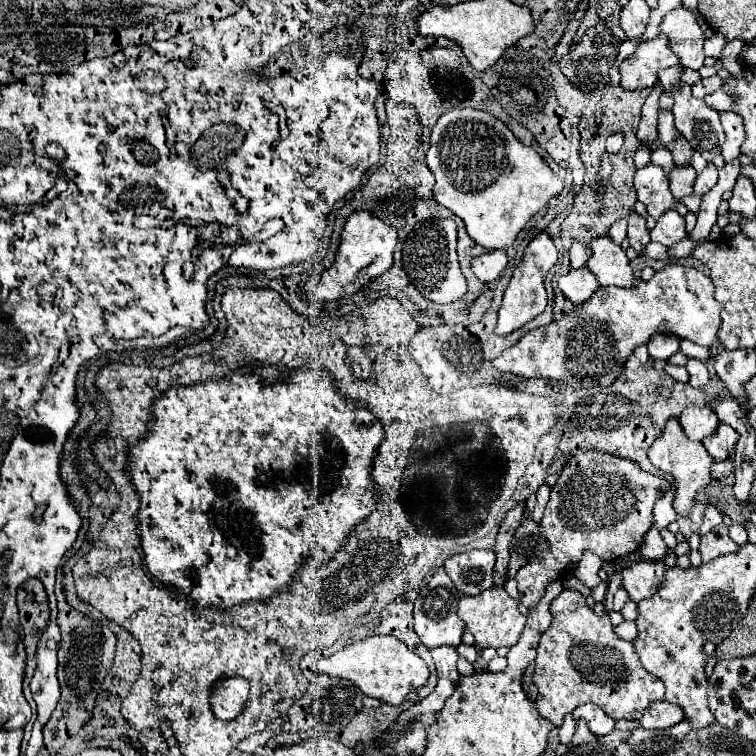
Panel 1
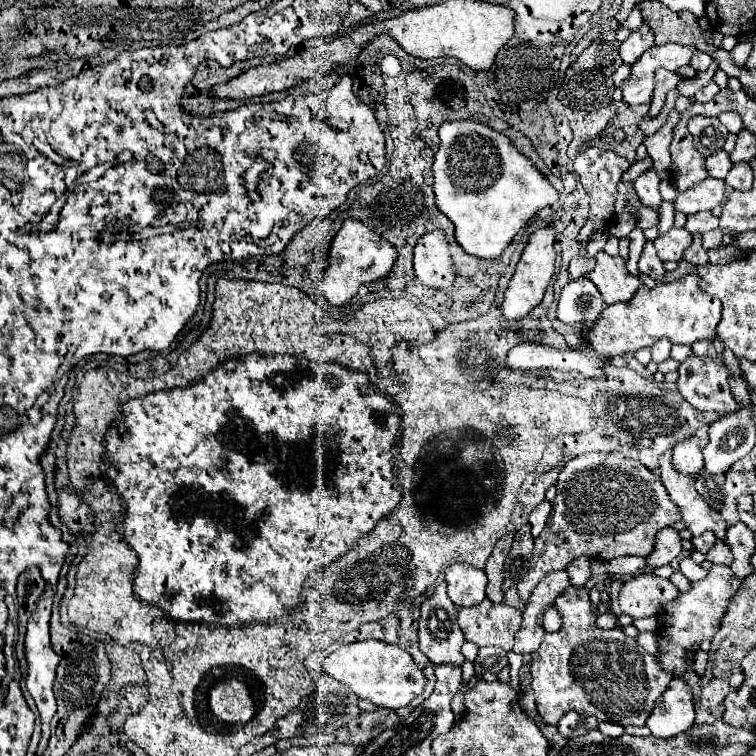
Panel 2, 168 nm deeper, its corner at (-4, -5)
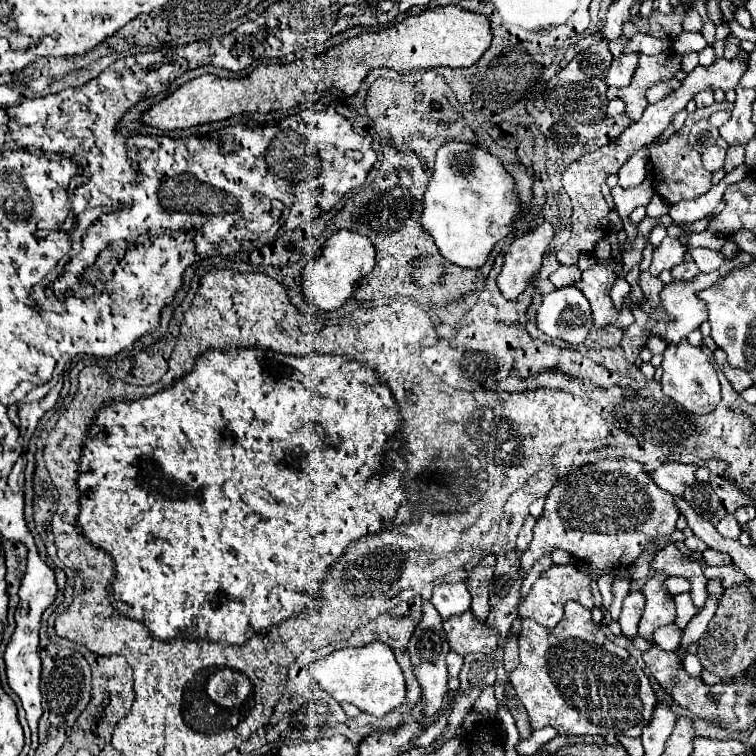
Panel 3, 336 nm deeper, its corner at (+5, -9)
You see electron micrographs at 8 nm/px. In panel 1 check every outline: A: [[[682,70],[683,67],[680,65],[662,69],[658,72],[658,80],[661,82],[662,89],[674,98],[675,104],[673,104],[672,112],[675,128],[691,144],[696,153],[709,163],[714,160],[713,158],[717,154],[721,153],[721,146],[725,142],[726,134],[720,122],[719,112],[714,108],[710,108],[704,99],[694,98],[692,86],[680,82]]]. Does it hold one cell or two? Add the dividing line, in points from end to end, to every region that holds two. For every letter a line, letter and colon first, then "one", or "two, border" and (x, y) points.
A: one

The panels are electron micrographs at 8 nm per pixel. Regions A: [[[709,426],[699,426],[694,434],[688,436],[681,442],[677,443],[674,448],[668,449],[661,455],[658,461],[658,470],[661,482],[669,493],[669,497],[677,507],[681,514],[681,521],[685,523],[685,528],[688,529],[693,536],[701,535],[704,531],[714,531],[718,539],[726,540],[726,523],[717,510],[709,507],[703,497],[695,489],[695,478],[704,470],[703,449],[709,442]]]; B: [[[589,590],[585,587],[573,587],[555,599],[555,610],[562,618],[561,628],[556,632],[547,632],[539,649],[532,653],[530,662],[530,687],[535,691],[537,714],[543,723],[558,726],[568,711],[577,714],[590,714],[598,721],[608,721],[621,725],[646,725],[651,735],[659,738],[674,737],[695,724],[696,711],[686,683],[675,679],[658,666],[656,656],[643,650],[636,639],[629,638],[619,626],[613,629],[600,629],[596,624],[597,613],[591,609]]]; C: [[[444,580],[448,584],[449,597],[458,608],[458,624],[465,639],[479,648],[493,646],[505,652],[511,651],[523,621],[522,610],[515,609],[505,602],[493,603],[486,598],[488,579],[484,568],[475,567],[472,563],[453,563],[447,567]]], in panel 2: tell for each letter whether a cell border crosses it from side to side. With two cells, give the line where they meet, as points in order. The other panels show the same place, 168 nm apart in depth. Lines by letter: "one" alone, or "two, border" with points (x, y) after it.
A: two, border (672, 449), (671, 460), (673, 465), (681, 472), (696, 475)
B: two, border (674, 678), (655, 699), (645, 719), (646, 724)
C: two, border (486, 598), (483, 598), (477, 604), (460, 606), (458, 608)

